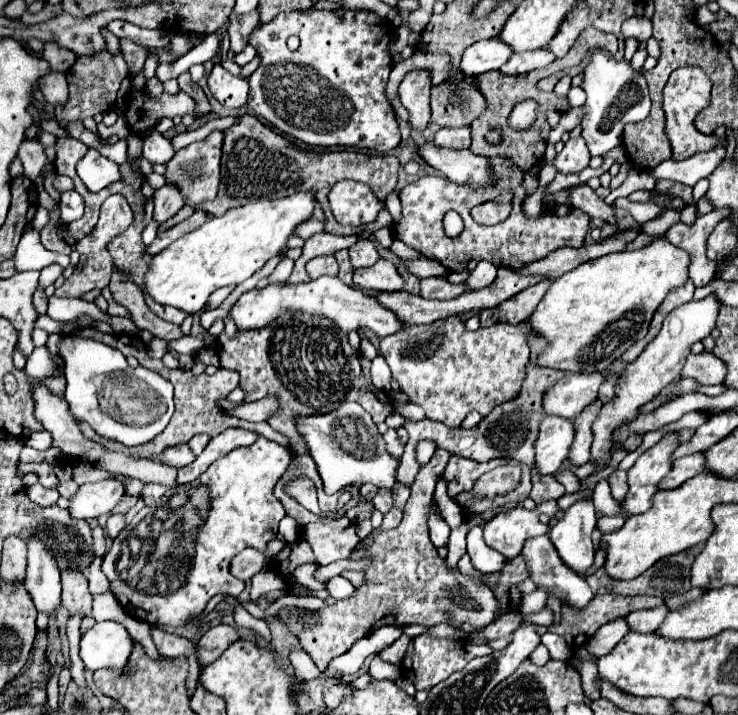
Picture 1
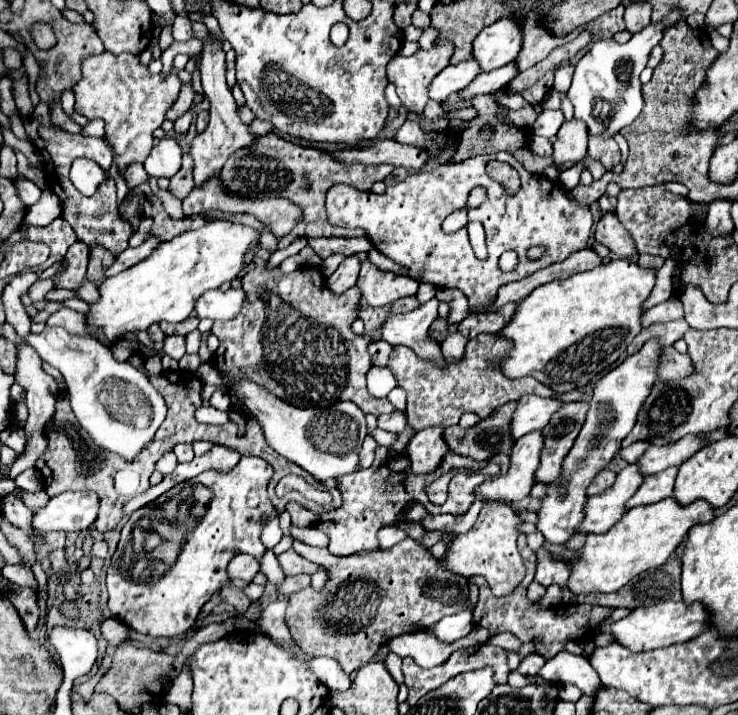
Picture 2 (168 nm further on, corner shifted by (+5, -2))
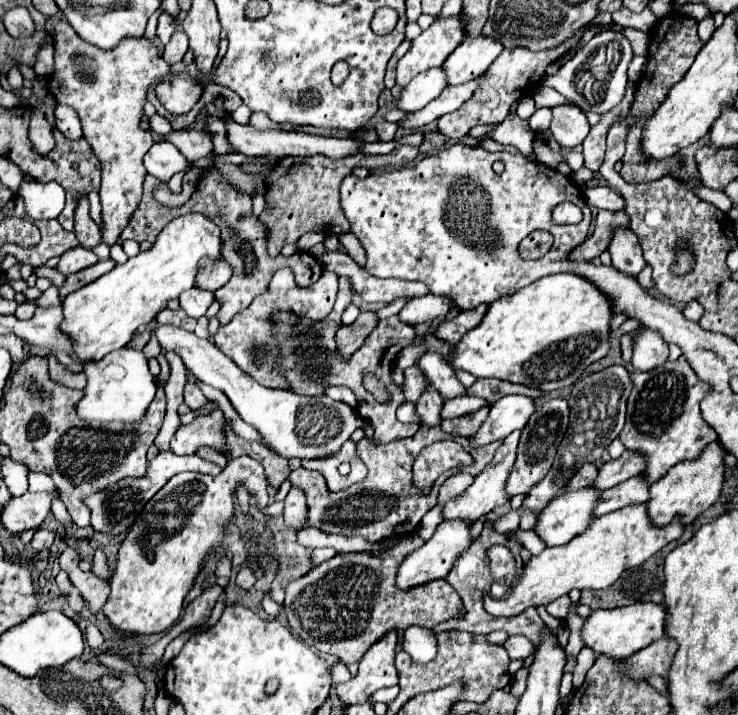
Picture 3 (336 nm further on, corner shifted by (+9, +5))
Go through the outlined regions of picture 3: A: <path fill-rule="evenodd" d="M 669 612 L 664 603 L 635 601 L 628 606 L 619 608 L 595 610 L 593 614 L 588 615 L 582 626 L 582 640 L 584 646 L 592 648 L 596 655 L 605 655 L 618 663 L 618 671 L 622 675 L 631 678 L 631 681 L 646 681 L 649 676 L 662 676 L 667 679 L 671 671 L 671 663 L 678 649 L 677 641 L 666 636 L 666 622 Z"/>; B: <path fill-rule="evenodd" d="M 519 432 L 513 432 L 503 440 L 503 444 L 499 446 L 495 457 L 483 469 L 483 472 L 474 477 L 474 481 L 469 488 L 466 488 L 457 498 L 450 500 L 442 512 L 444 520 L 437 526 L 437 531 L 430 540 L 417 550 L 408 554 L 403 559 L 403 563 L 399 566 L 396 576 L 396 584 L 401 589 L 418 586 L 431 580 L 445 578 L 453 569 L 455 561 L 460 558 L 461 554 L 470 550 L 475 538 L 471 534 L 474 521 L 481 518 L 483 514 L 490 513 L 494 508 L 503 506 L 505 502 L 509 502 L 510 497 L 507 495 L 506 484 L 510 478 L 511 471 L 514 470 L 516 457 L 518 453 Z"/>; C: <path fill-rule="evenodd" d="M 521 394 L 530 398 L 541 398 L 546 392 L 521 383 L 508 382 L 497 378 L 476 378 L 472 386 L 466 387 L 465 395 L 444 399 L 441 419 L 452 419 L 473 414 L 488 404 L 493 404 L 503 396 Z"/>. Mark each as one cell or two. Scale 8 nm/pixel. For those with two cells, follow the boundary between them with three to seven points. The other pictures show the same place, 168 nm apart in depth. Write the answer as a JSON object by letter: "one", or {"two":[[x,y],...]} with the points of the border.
{"A":{"two":[[666,636],[640,649],[615,660]]},"B":{"two":[[444,519],[463,517],[473,522]]},"C":{"two":[[465,395],[482,397],[489,403]]}}

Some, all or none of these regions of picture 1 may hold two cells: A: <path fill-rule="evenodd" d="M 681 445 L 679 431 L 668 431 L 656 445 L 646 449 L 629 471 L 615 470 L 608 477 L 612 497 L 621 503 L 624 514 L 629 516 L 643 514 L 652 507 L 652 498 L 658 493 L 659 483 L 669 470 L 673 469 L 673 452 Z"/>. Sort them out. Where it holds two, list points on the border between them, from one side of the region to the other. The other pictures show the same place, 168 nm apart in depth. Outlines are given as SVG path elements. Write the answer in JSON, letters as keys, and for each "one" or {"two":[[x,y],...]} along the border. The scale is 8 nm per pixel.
{"A":{"two":[[627,472],[627,494],[620,502]]}}

